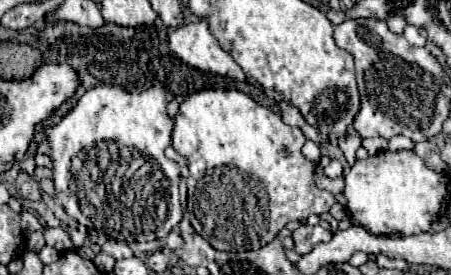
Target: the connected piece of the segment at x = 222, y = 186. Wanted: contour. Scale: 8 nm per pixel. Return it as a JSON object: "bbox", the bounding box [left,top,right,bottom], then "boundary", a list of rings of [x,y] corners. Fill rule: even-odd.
{"bbox":[171,89,335,251],"boundary":[[[202,89],[187,97],[175,115],[171,139],[175,151],[187,159],[195,177],[195,189],[189,197],[191,225],[219,251],[249,251],[267,245],[289,221],[305,221],[309,215],[321,215],[331,209],[335,195],[317,189],[313,181],[315,163],[301,155],[305,135],[299,127],[289,127],[277,113],[255,103],[237,90]]]}

